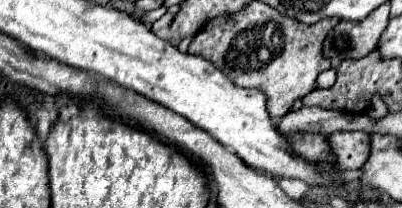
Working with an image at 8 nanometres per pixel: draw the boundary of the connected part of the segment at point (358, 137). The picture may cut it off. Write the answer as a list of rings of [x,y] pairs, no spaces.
[[[339,131],[327,135],[339,169],[361,169],[369,157],[369,135],[363,131]]]

